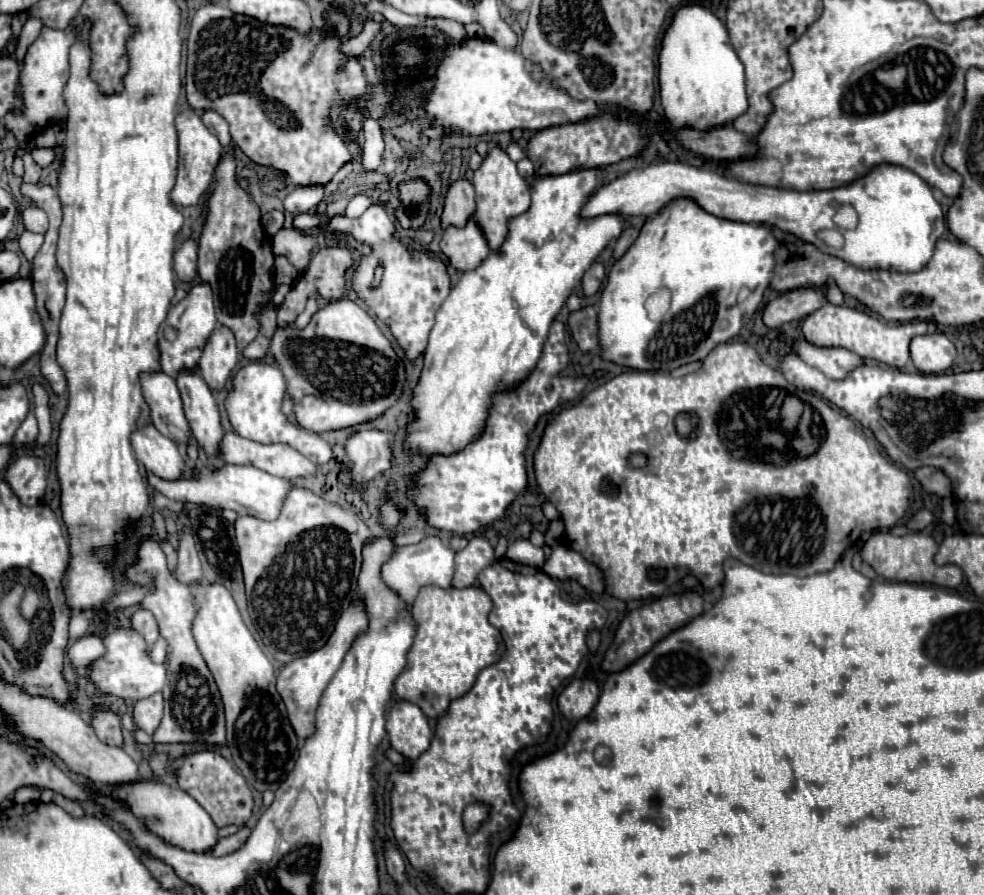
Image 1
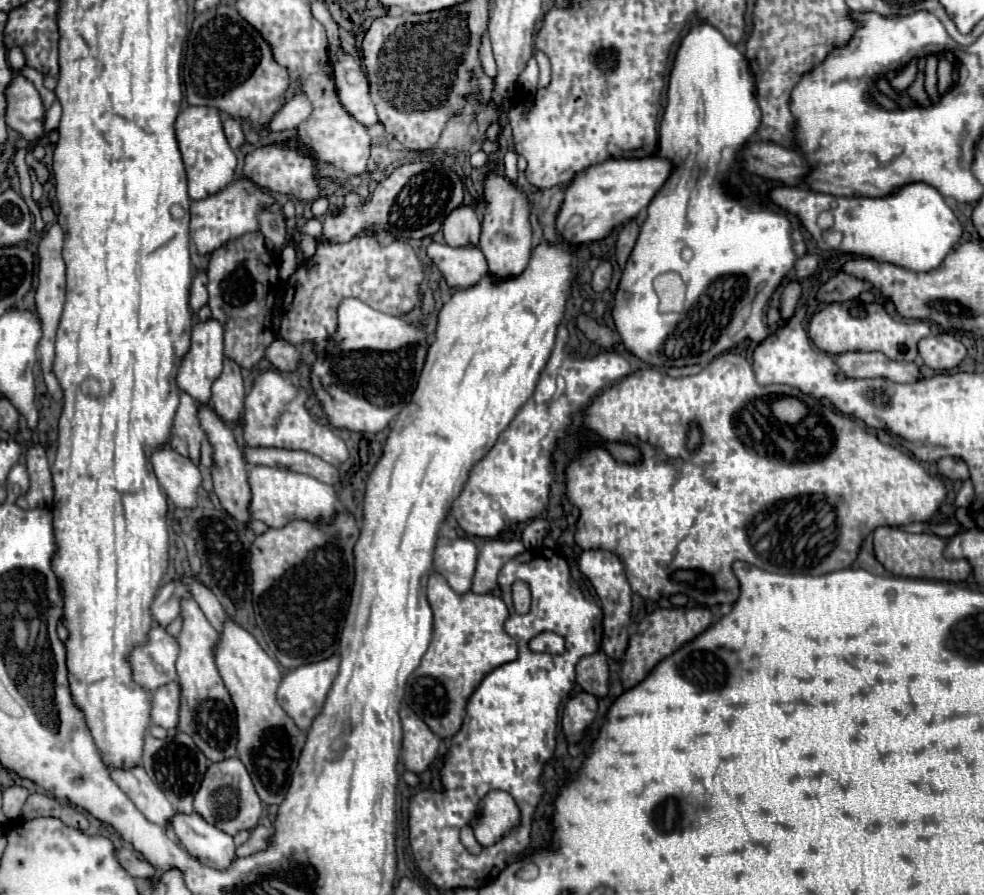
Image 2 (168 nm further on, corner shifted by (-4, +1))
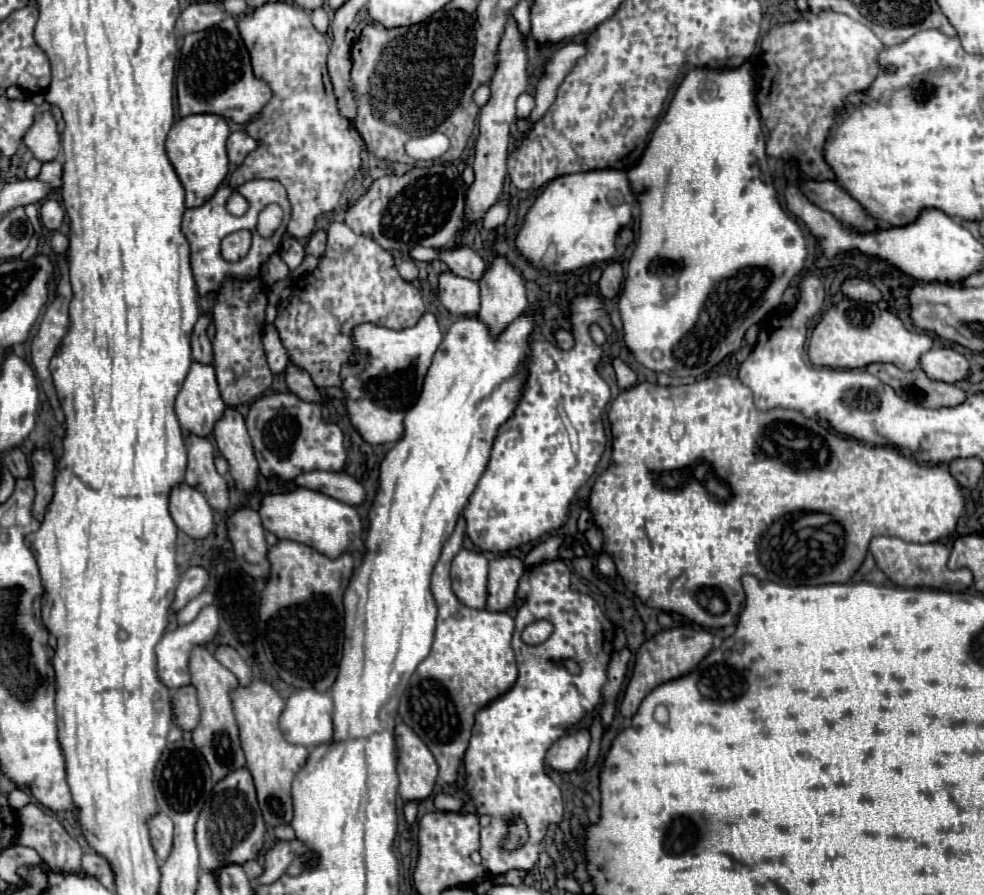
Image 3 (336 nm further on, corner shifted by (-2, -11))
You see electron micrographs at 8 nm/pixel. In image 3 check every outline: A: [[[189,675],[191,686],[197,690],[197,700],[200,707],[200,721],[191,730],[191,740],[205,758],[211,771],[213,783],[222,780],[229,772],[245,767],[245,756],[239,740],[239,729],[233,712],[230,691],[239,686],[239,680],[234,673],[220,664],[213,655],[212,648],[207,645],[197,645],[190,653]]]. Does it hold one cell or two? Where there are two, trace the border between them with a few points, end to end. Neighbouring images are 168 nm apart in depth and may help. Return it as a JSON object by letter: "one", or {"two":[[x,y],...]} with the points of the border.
{"A":"one"}

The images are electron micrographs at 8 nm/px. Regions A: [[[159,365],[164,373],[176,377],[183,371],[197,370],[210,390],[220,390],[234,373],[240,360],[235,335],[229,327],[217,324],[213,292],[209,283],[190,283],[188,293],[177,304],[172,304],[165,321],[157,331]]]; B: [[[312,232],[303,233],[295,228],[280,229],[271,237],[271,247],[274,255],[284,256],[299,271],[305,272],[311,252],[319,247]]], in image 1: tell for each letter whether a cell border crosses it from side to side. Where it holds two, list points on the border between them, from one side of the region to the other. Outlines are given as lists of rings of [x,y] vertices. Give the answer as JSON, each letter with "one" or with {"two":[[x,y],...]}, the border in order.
{"A":{"two":[[217,324],[203,344],[197,361],[197,369]]},"B":"one"}

